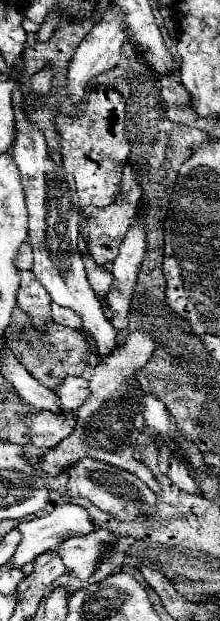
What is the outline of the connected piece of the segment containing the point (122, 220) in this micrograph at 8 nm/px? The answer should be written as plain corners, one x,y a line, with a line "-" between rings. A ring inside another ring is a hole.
125,166
123,170
123,178
121,178
121,186
119,186
119,194
115,198
115,202
111,202
105,208
95,208
95,206
87,206
81,210
81,236
87,244
87,250
91,254
91,258
97,262
97,266
105,266
107,262
113,262
119,250
119,244
123,242
135,214
137,214
137,204
141,198
141,188
135,180
135,170
131,166

